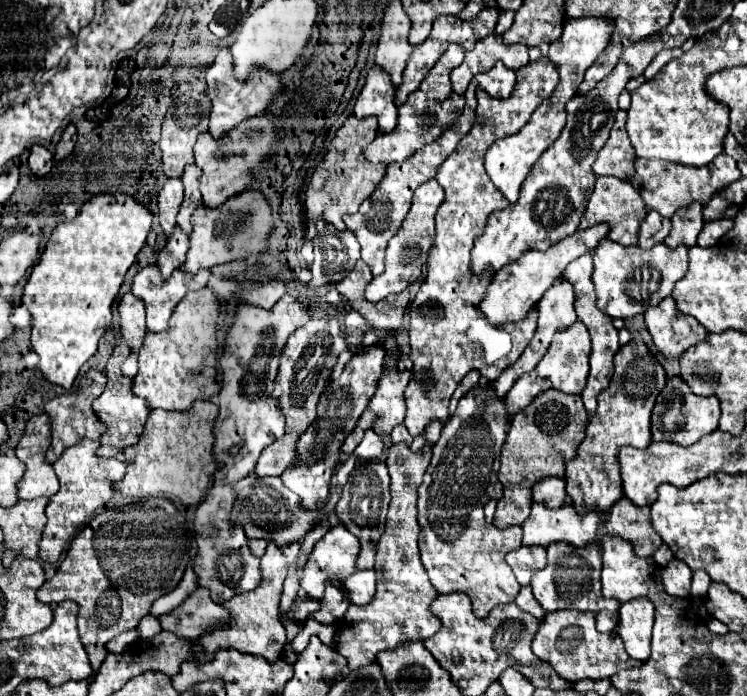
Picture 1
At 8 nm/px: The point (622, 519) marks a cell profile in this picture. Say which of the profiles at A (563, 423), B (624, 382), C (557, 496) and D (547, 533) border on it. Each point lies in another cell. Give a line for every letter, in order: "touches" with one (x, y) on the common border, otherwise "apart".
A: apart
B: touches (612, 504)
C: apart
D: touches (599, 525)

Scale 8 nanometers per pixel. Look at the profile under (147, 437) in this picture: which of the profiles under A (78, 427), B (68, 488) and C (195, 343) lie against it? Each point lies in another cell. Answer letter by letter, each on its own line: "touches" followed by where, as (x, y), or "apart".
A: apart
B: touches (123, 475)
C: touches (185, 409)

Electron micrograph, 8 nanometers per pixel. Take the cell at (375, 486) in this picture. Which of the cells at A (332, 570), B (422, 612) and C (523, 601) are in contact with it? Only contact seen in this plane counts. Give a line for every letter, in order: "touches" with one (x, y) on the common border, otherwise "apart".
A: touches (358, 541)
B: touches (386, 513)
C: apart

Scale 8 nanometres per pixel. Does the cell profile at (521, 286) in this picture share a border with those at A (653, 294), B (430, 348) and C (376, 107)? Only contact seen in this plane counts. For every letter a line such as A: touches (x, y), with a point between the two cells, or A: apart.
A: touches (598, 244)
B: touches (488, 320)
C: apart

